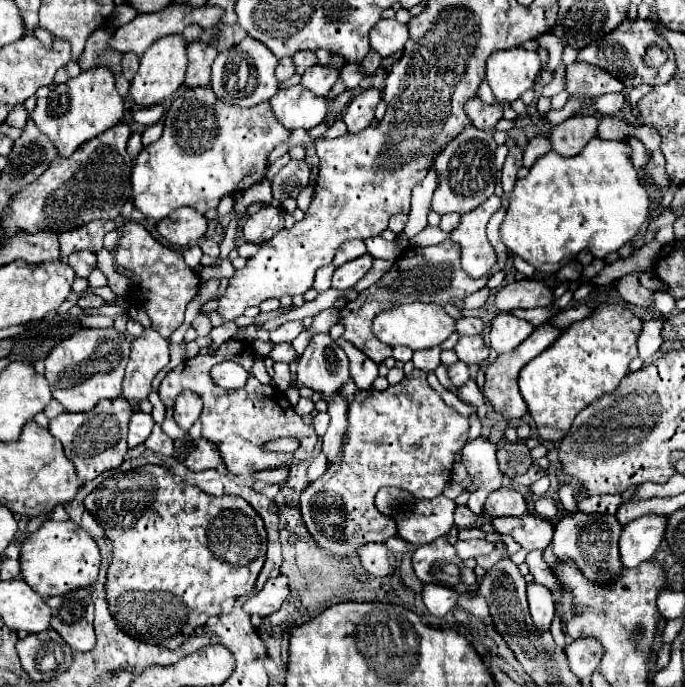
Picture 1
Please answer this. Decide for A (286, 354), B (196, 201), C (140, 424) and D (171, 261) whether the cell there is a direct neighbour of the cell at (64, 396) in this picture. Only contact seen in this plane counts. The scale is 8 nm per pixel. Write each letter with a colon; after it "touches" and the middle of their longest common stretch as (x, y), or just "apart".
A: apart
B: apart
C: apart
D: apart

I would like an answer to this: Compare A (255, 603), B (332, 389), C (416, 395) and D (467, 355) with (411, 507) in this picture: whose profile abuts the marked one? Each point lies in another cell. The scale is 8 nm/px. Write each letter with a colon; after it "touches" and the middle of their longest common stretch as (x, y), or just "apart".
A: apart
B: apart
C: touches (404, 491)
D: apart

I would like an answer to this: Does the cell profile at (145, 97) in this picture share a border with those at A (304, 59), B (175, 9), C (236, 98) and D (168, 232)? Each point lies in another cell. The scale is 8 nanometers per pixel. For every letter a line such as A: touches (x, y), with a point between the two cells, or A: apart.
A: apart
B: touches (160, 38)
C: apart
D: apart

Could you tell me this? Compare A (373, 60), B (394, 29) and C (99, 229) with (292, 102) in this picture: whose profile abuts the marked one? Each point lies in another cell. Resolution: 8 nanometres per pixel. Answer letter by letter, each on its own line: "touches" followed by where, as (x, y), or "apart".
A: apart
B: apart
C: apart

